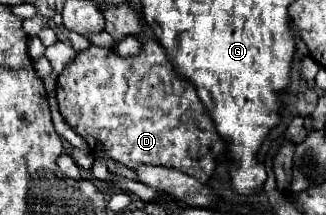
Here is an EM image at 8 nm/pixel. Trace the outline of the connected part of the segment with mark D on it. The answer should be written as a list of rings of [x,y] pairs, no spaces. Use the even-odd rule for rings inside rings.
[[[139,37],[141,53],[133,57],[121,57],[111,47],[91,45],[87,51],[77,53],[71,63],[63,67],[57,77],[57,103],[65,123],[79,133],[89,145],[91,153],[103,151],[109,159],[137,169],[139,165],[163,165],[177,169],[185,175],[205,183],[217,165],[217,155],[225,149],[223,139],[217,135],[213,121],[195,93],[193,83],[177,77],[169,63],[165,49],[153,37]]]

